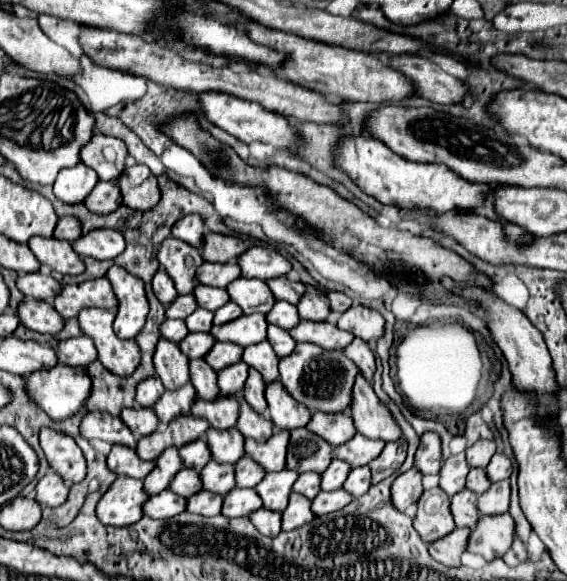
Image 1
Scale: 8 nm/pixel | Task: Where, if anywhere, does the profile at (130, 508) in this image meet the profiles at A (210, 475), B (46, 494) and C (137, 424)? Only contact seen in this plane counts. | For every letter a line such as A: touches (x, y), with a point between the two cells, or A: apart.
A: apart
B: apart
C: apart

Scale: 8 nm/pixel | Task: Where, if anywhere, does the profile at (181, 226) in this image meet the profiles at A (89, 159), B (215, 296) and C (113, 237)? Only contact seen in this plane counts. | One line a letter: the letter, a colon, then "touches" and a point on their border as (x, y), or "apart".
A: apart
B: apart
C: apart

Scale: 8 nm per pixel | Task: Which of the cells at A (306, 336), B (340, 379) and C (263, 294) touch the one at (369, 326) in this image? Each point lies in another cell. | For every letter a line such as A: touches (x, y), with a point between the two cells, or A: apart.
A: touches (344, 330)
B: apart
C: apart

